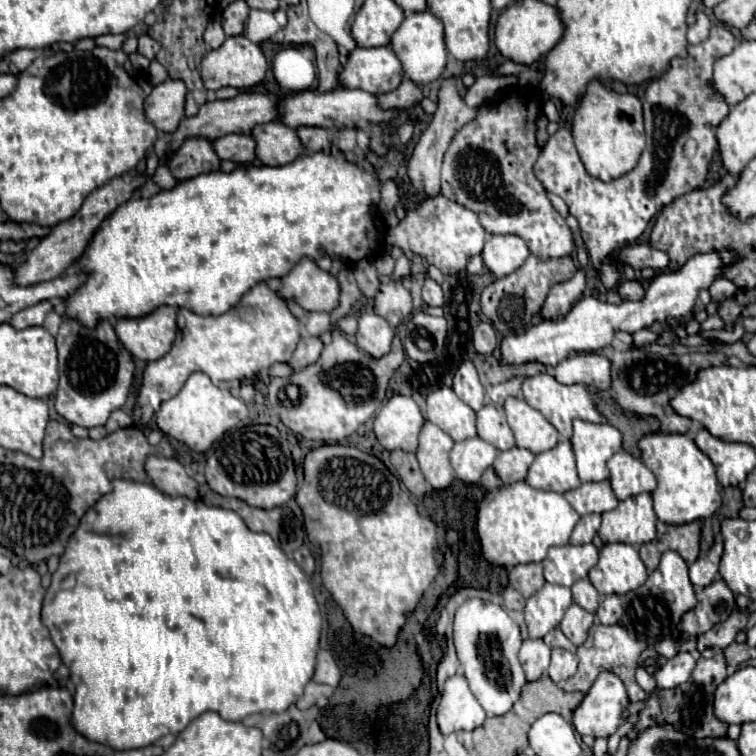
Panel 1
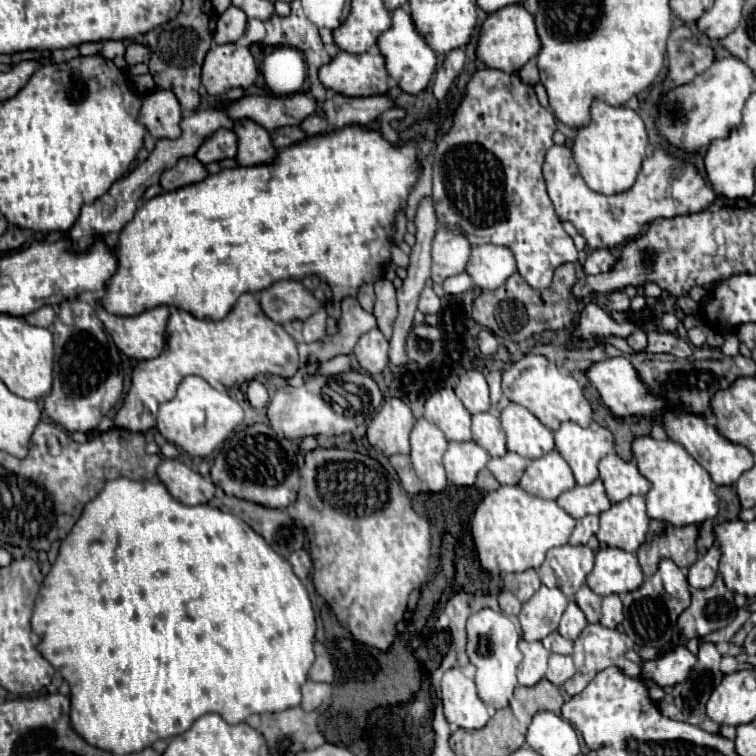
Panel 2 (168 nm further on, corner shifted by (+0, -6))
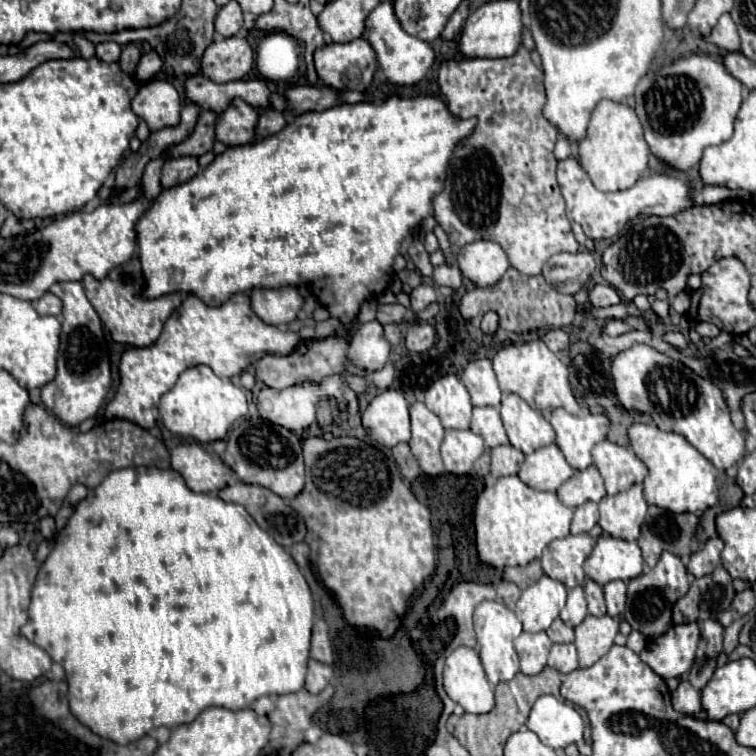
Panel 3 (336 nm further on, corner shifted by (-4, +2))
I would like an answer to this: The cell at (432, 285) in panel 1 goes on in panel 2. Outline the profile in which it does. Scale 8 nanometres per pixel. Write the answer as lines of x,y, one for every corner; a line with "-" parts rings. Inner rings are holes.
424,287
422,295
420,295
418,309
420,309
422,313
438,313
438,311
440,311
440,299
438,299
438,295
432,291
432,287

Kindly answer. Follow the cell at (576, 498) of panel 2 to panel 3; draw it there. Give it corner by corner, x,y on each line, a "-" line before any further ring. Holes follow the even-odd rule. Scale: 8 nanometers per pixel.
594,465
576,471
568,481
564,481
558,491
556,491
558,499
568,505
568,507
578,507
584,505
586,501
594,501
598,503
606,491
604,491
604,481
600,479
600,473
596,471

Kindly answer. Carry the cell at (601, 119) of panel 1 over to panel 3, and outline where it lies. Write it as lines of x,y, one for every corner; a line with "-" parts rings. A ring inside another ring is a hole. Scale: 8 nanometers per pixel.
600,101
592,111
592,119
588,125
586,137
580,141
580,165
592,179
594,187
600,191
620,191
632,187
640,177
646,175
648,169
648,145
644,143
640,121
624,103

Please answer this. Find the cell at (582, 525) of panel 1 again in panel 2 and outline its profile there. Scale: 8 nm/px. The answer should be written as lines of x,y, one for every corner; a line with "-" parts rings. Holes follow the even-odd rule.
586,515
576,521
576,527
570,535
570,545
586,545
592,535
598,531
598,517
596,515

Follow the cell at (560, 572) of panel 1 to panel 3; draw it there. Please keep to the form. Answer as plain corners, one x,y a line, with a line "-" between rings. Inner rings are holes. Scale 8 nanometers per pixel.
588,533
580,535
568,535
562,539
552,541
542,557
542,569
548,577
564,583
568,589
582,585
584,581
584,561
592,553
594,539

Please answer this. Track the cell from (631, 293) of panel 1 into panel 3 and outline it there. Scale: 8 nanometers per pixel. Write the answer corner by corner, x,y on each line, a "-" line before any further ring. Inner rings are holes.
604,283
604,285
594,285
594,289
588,291
588,301
592,303
592,307
610,307
620,303
620,295
612,285

